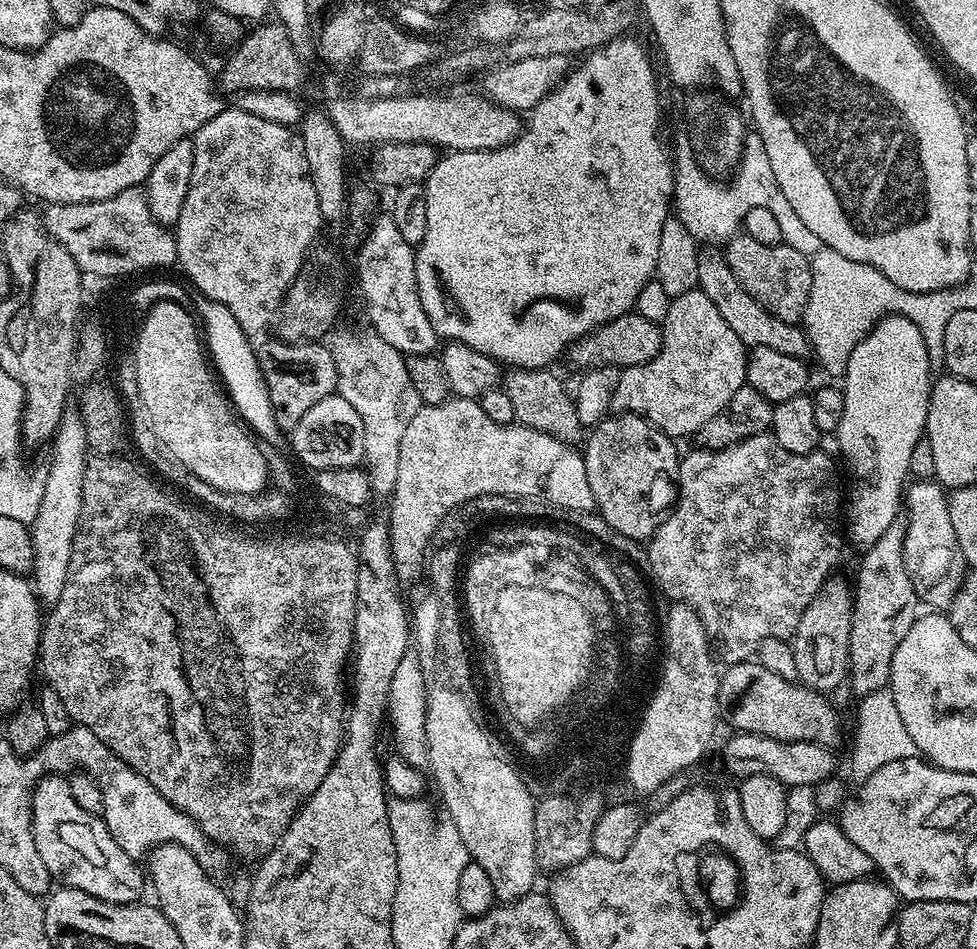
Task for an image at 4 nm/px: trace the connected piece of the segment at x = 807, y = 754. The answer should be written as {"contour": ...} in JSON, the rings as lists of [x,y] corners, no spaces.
{"contour":[[[733,733],[722,750],[722,760],[727,770],[737,779],[764,775],[774,777],[789,788],[793,786],[817,787],[818,782],[830,777],[834,770],[833,752],[827,745],[810,742],[782,742],[762,735]]]}

